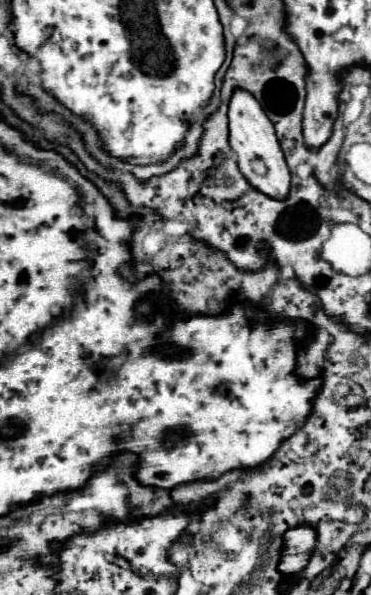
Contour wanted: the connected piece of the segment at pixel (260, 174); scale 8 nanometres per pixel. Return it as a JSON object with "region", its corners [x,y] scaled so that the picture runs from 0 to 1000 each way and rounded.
{"region":[[[631,153],[620,183],[615,183],[615,200],[620,200],[620,247],[642,264],[642,281],[663,304],[701,324],[765,338],[782,321],[782,294],[771,281],[771,267],[760,261],[760,250],[749,247],[749,234],[739,227],[739,210],[728,207],[722,193],[706,187],[701,173],[668,156],[668,153]]]}

